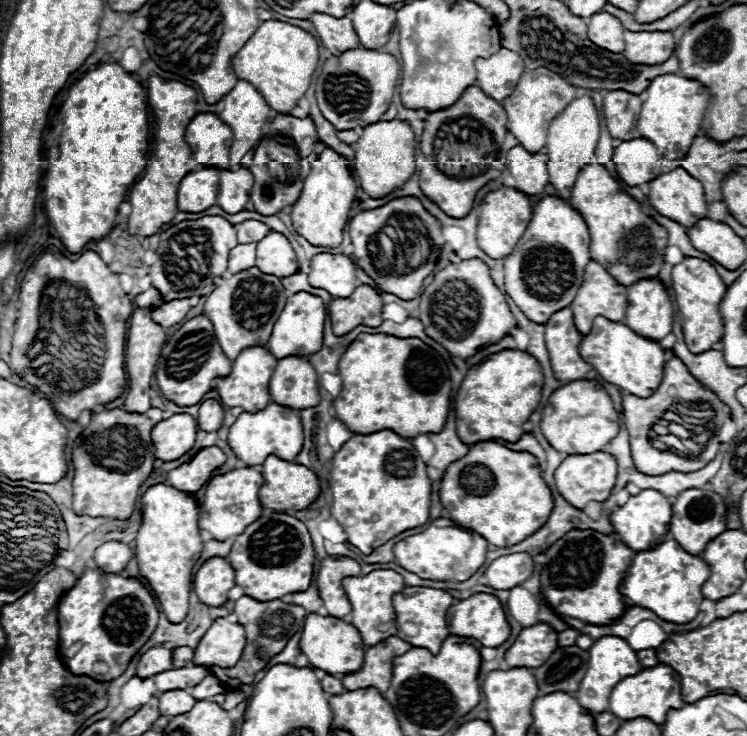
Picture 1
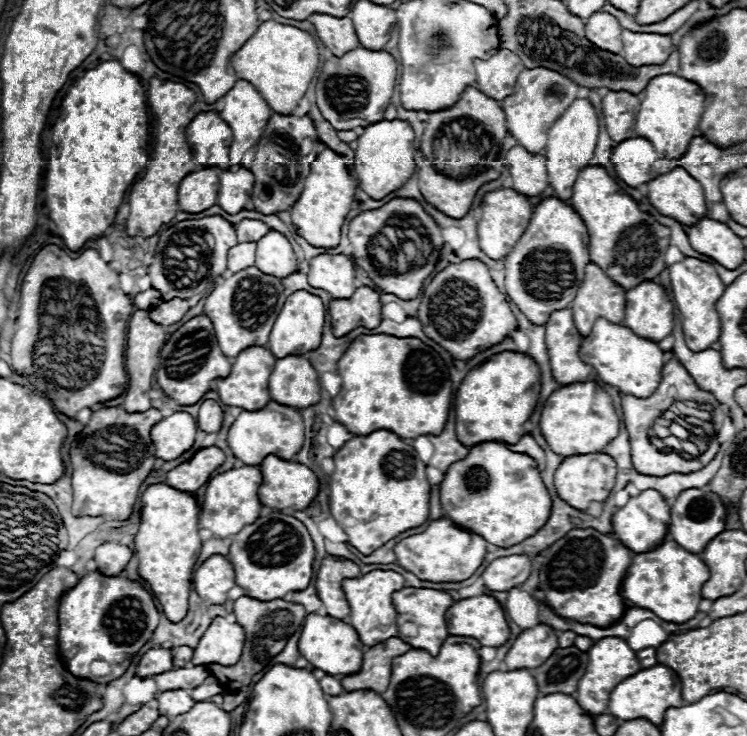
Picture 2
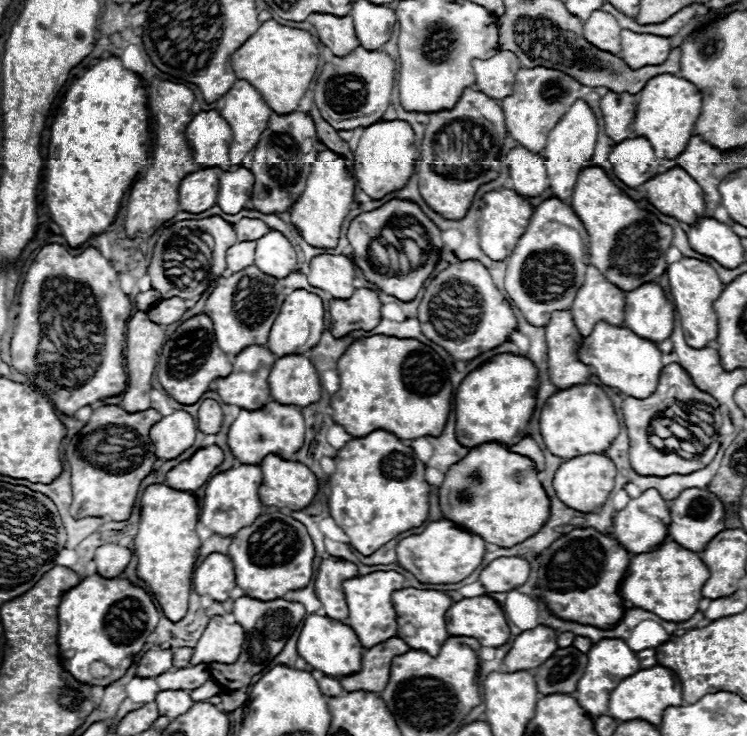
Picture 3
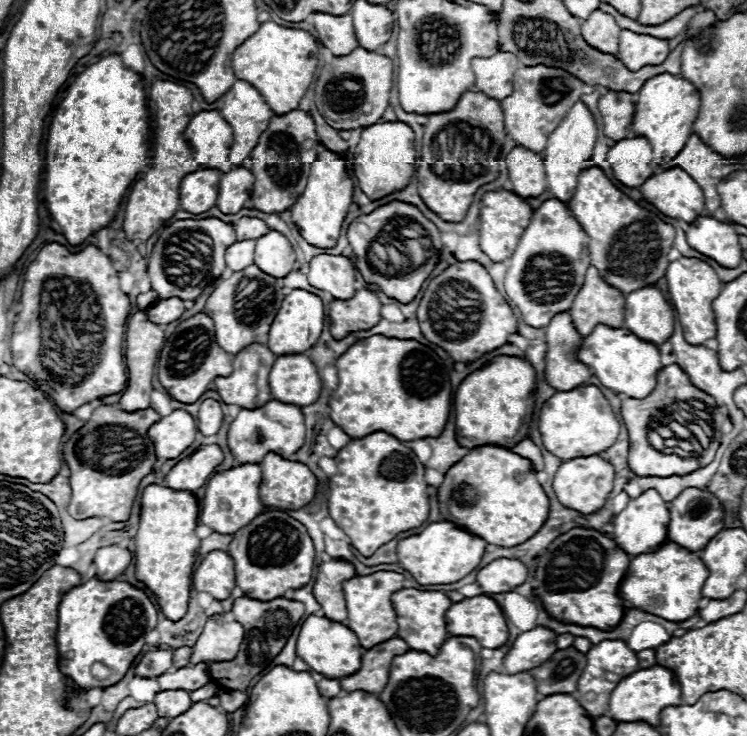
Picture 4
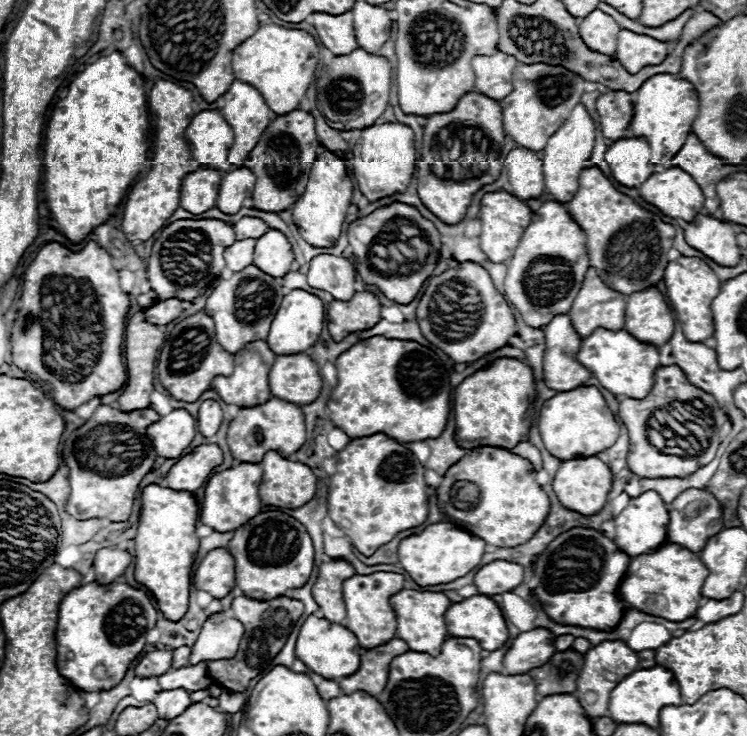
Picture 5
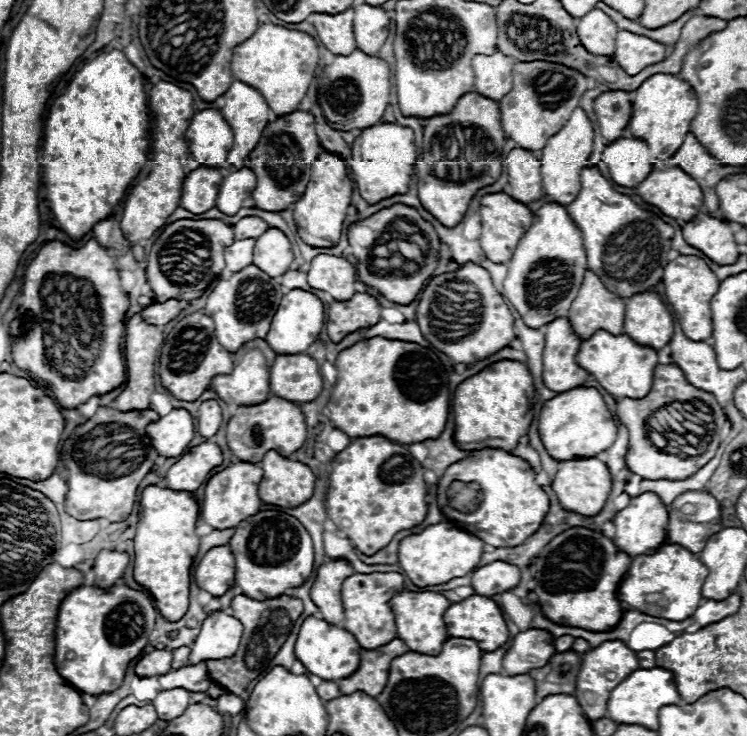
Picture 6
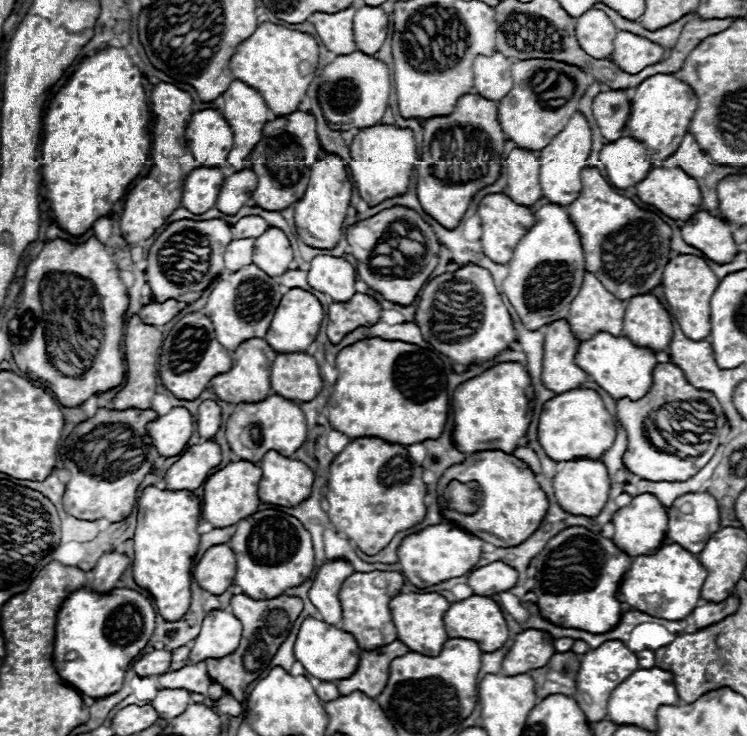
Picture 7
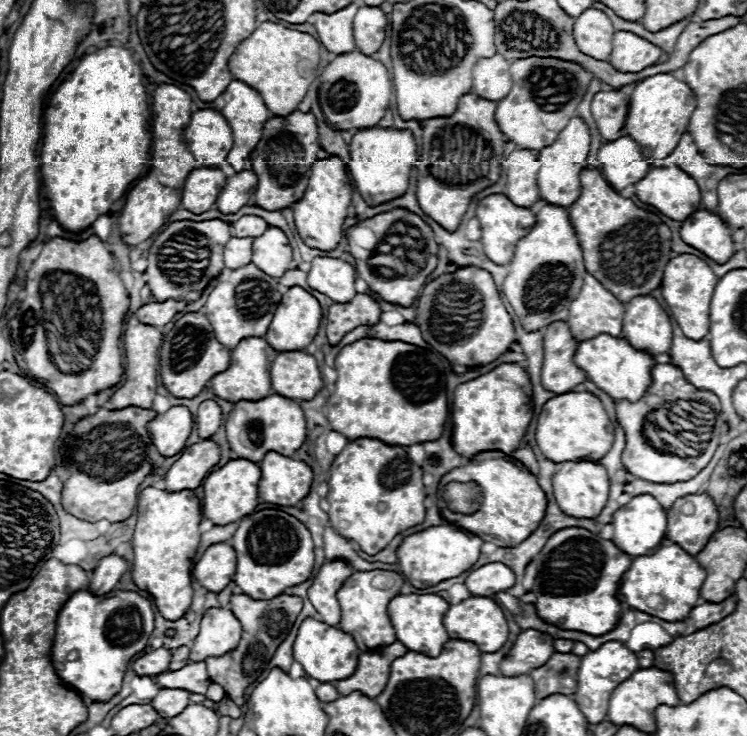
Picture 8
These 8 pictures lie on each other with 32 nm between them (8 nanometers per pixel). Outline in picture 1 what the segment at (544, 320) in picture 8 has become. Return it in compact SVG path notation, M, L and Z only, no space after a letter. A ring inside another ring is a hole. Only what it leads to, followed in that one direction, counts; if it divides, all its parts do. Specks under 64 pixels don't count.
M544 196L540 202L536 202L536 206L532 210L532 220L526 226L526 232L514 246L512 254L508 254L504 258L506 292L514 300L514 304L526 314L526 318L530 322L544 324L556 310L570 306L570 302L574 300L574 296L582 284L586 264L590 262L588 246L590 246L590 232L588 232L588 226L584 222L582 214L578 214L578 210L574 210L566 200L562 200L558 196Z

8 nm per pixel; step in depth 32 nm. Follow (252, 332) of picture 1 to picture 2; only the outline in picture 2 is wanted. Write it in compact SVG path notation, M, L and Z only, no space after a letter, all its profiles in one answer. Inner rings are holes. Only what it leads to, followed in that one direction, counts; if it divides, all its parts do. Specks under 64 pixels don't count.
M250 266L242 272L232 274L228 280L218 284L206 298L204 314L212 320L218 344L228 358L236 358L248 346L266 346L272 326L286 302L284 286L276 276L260 272Z

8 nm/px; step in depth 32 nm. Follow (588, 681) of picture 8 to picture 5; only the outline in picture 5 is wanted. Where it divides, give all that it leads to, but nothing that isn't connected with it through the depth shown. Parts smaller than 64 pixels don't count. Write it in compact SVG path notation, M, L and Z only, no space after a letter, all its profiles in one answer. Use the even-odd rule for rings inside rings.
M604 640L598 646L590 648L584 654L584 658L586 658L586 662L584 662L582 674L578 676L574 696L578 698L580 706L586 710L586 716L588 718L600 718L600 716L606 716L608 714L610 690L614 690L614 686L622 678L626 678L626 674L632 674L634 670L638 670L638 656L622 640Z

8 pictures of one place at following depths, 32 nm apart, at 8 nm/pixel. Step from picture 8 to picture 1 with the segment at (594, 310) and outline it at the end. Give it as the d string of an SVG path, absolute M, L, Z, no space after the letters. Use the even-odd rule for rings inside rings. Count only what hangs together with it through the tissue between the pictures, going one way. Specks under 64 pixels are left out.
M590 260L582 286L578 288L578 298L570 304L578 332L588 334L598 314L604 318L614 318L614 322L624 320L628 306L626 290L628 288L616 282L600 262Z

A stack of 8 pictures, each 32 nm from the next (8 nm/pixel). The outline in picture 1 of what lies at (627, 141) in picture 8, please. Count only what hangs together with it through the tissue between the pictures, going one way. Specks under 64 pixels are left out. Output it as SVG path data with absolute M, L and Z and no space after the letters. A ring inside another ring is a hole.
M634 138L622 142L612 156L618 176L628 186L640 186L662 174L660 154L656 146L646 138Z

